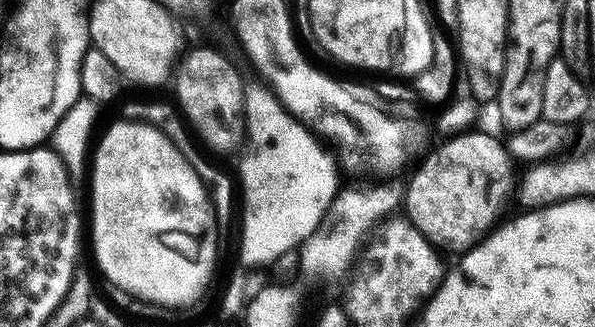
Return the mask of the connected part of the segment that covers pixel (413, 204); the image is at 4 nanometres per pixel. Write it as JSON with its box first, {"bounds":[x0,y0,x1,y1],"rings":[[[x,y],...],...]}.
{"bounds":[403,131,515,255],"rings":[[[461,131],[453,137],[445,146],[442,147],[438,153],[433,153],[421,166],[417,169],[417,174],[409,181],[409,190],[406,188],[403,193],[403,210],[404,216],[408,221],[415,226],[421,234],[428,239],[438,250],[446,251],[450,249],[451,252],[457,253],[456,255],[464,254],[466,251],[473,248],[478,244],[498,224],[499,218],[497,216],[501,213],[501,208],[509,201],[509,196],[514,196],[515,193],[515,177],[513,181],[513,165],[515,166],[514,158],[509,156],[509,151],[504,140],[501,141],[497,137],[492,137],[489,133],[473,133],[474,131]]]}

